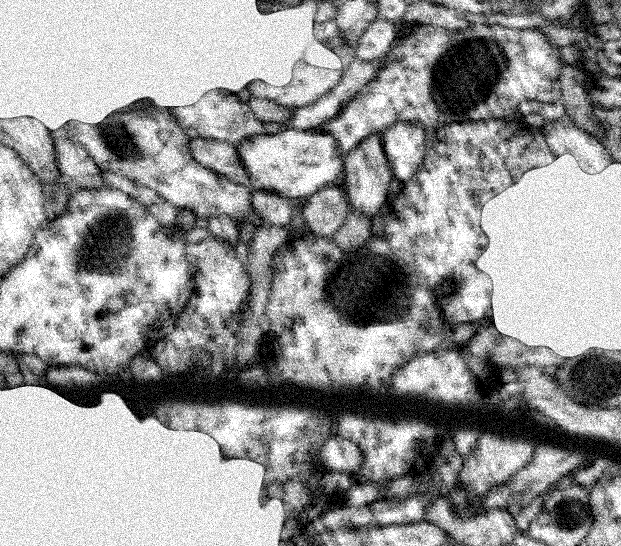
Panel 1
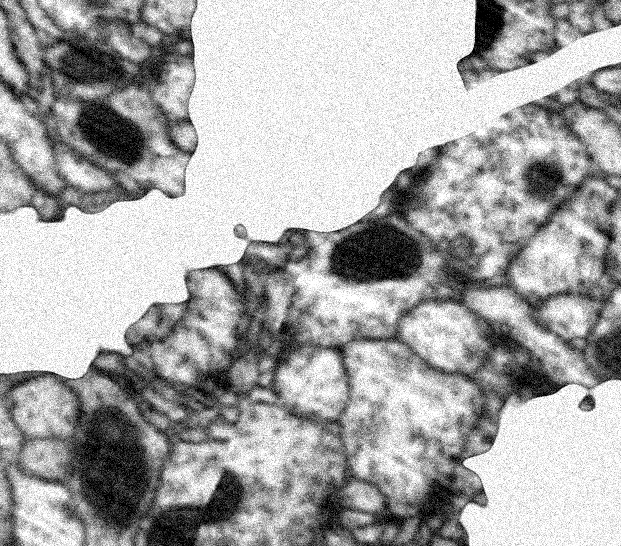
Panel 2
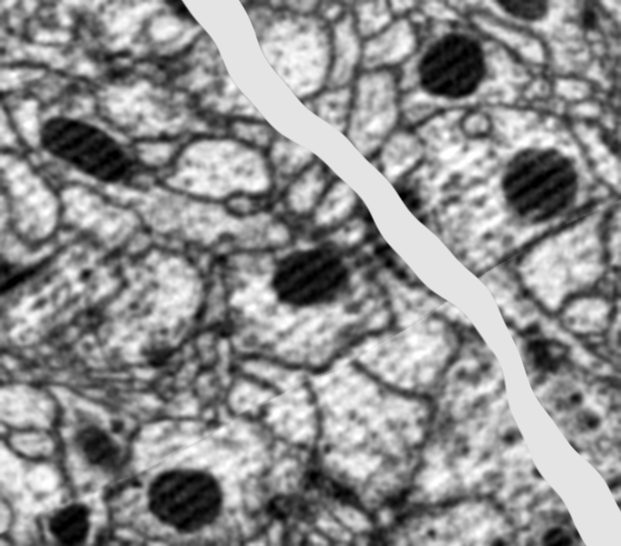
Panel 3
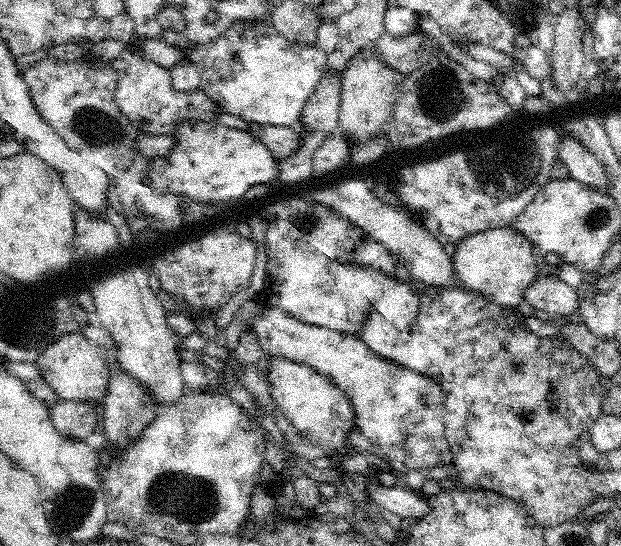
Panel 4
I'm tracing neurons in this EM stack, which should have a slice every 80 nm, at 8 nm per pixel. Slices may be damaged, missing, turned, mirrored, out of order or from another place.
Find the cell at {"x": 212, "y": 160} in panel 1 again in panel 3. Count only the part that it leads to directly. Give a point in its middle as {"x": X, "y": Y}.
{"x": 152, "y": 154}

